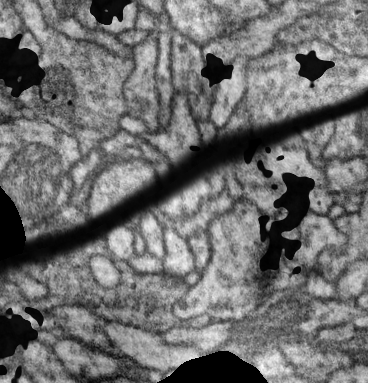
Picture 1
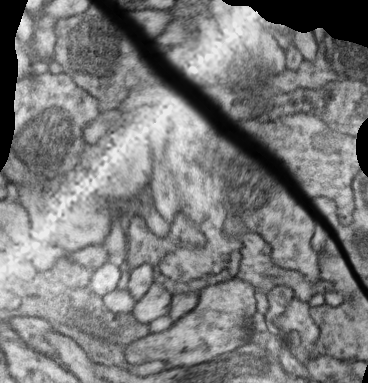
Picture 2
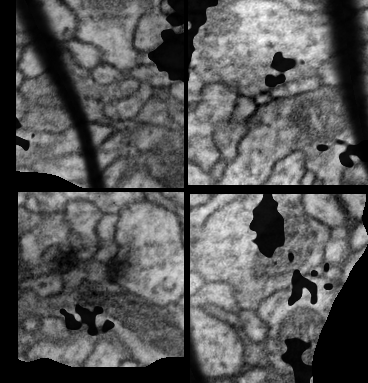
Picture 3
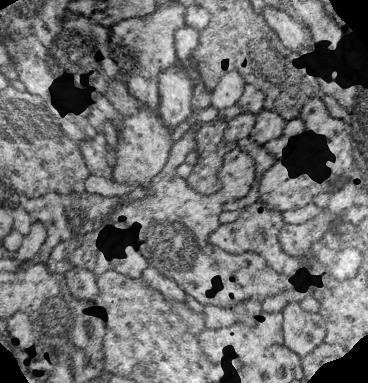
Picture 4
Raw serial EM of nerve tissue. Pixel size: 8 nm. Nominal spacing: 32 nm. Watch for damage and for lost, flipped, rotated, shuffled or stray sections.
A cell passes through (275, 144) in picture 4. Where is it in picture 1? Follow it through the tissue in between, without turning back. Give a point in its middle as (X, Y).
(199, 245)

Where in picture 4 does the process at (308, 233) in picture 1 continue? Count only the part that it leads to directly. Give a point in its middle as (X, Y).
(345, 263)

